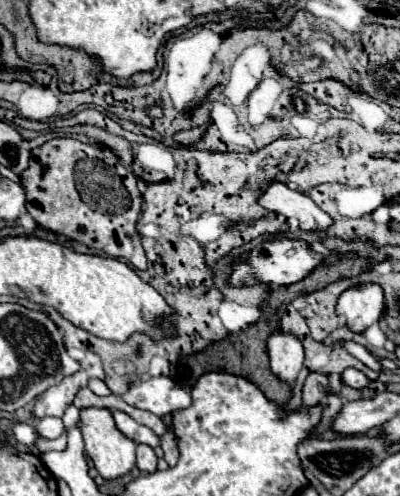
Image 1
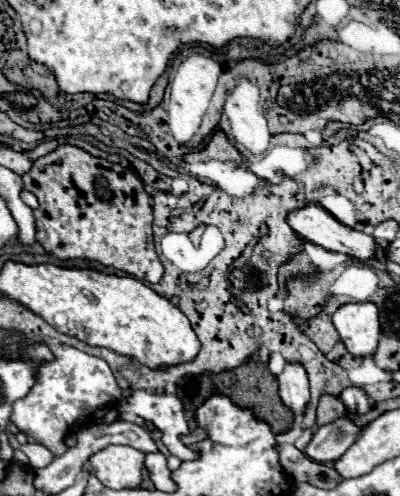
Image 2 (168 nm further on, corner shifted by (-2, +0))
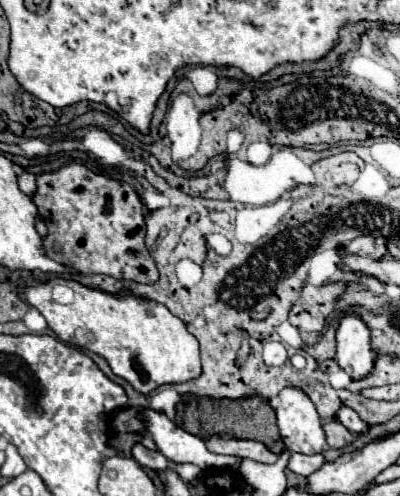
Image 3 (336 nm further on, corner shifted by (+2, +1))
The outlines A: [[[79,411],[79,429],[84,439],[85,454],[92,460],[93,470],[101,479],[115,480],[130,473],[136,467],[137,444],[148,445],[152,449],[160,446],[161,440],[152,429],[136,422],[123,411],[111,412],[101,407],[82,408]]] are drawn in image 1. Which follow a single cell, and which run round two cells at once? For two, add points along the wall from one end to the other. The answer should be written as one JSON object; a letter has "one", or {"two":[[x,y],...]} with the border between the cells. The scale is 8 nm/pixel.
{"A":{"two":[[111,412],[114,425],[124,435],[137,443]]}}

